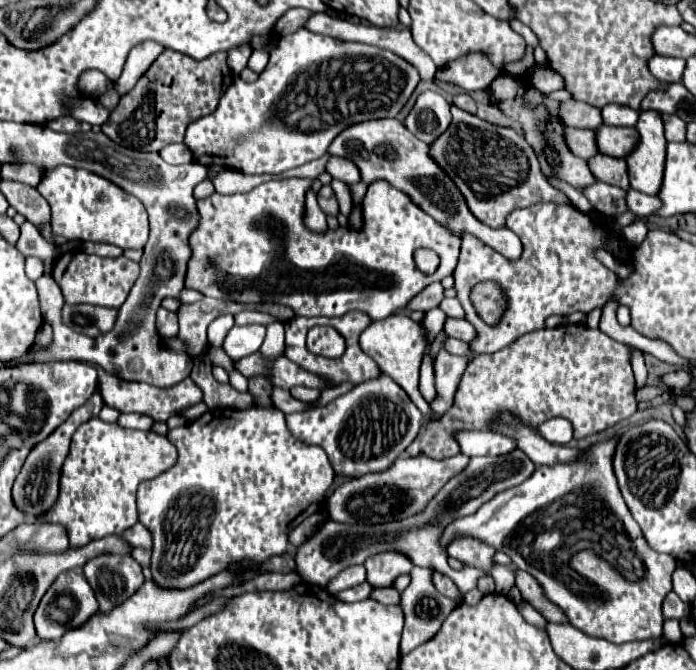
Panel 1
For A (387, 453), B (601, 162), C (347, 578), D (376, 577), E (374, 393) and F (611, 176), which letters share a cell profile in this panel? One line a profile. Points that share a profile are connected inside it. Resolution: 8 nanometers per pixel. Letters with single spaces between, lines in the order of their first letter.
A E
B F
C
D

